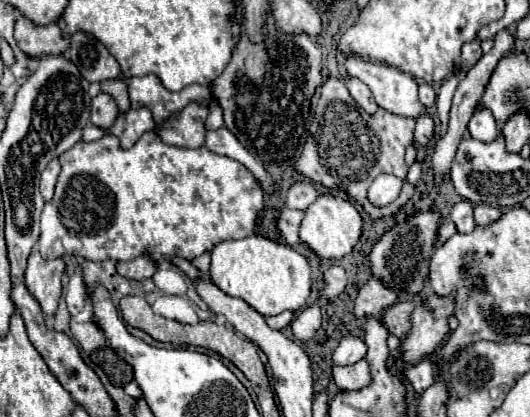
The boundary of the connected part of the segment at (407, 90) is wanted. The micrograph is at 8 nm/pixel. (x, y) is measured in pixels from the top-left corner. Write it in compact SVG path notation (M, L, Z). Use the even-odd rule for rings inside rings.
M354 54L344 56L344 66L350 76L360 78L374 94L378 106L400 116L416 118L424 112L418 100L418 84L410 74L386 64L372 64Z

